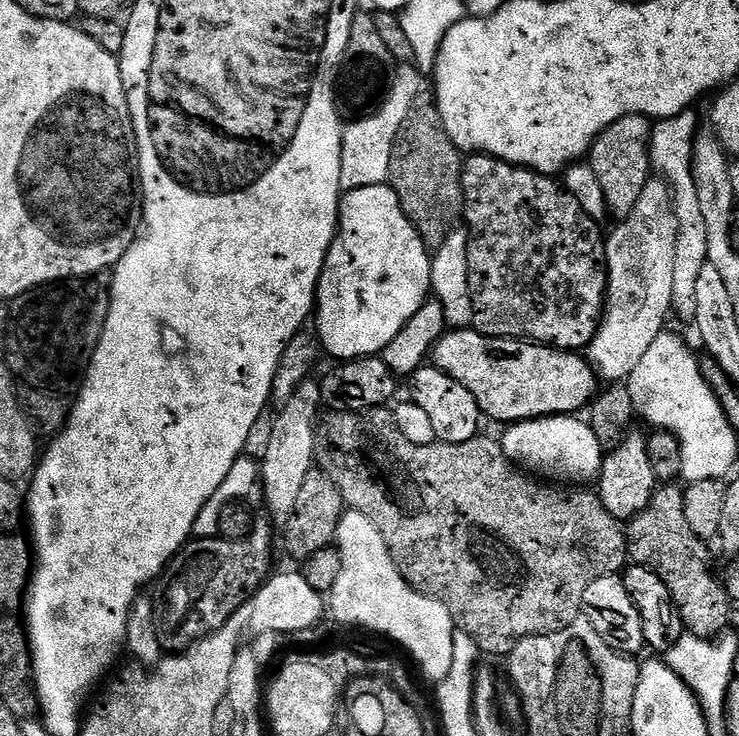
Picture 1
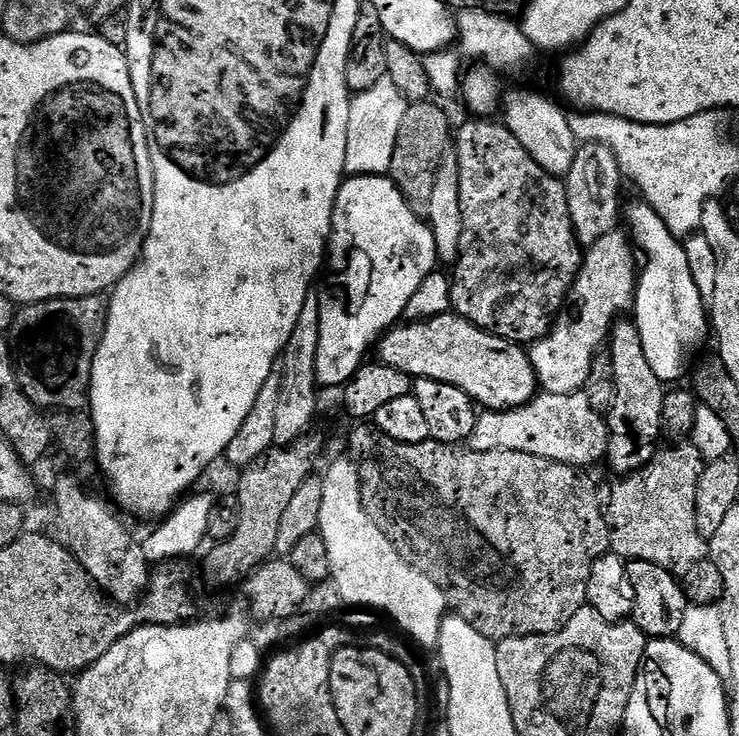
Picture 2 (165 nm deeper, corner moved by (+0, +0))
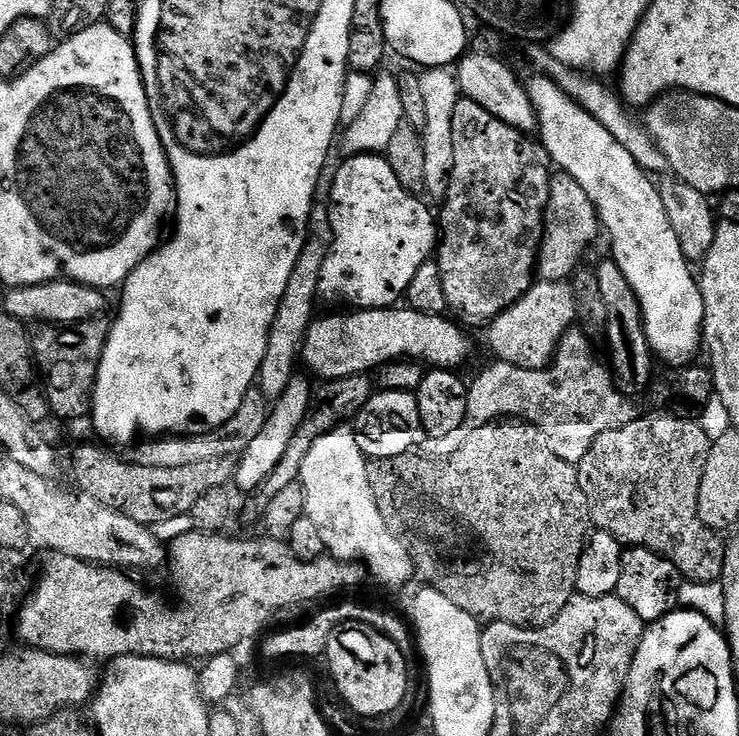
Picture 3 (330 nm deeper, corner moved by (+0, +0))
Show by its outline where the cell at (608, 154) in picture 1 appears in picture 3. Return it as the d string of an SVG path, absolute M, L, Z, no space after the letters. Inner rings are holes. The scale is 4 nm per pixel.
M557 171L550 182L548 205L544 211L544 237L540 243L540 258L538 261L538 276L541 281L564 282L581 267L588 247L602 236L600 215L596 213L594 202L586 195L586 190L570 178L570 174Z

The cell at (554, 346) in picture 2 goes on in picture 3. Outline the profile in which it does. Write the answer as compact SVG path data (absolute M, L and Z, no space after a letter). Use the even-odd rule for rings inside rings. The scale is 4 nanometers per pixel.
M549 281L533 283L532 289L525 294L514 306L497 316L492 321L488 332L488 344L492 352L500 360L505 360L505 365L516 370L543 370L551 365L552 357L556 354L556 348L560 340L577 323L575 294L572 292L572 285L568 282Z

